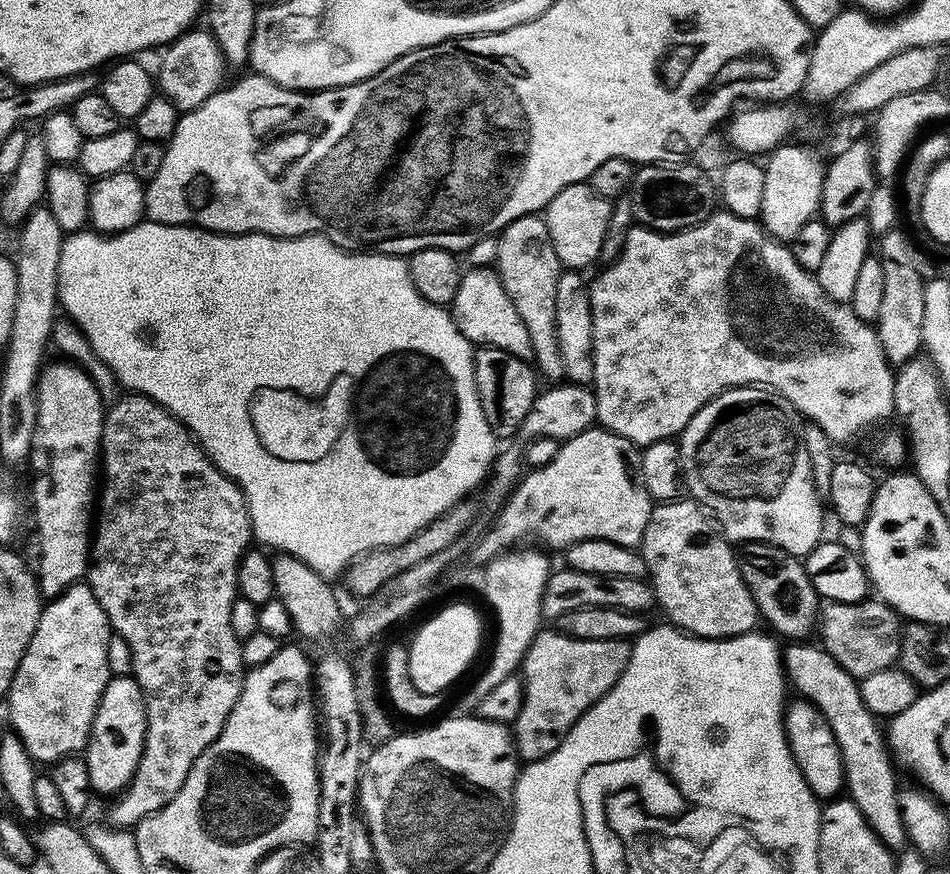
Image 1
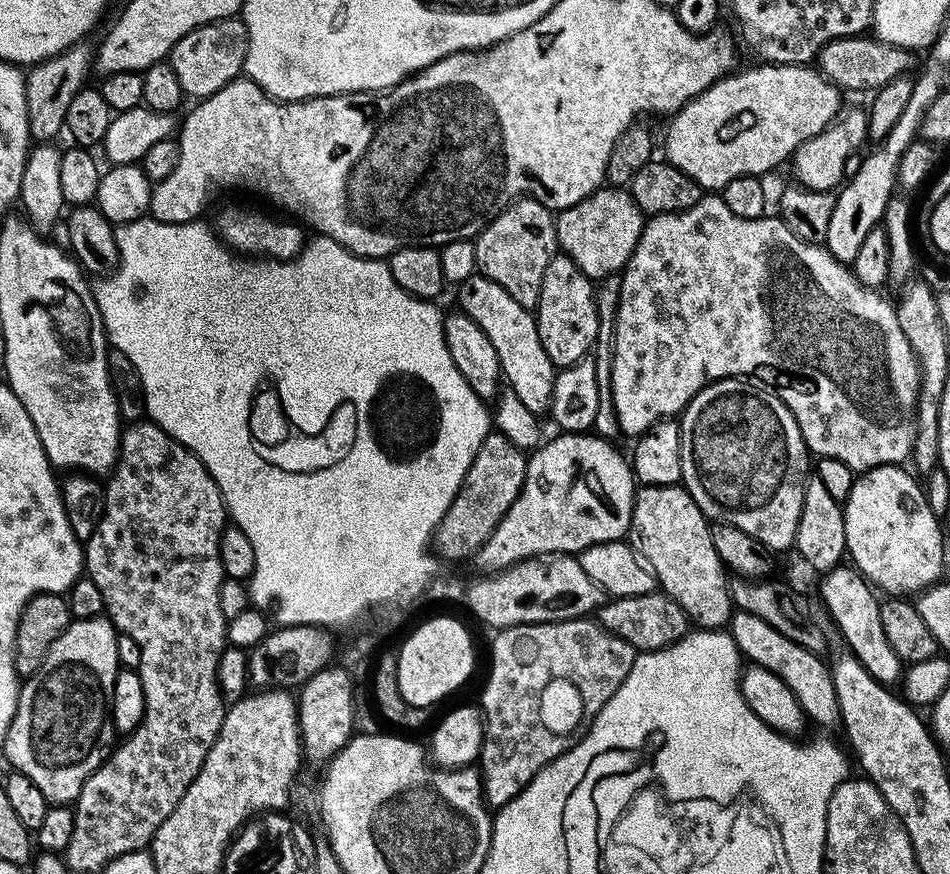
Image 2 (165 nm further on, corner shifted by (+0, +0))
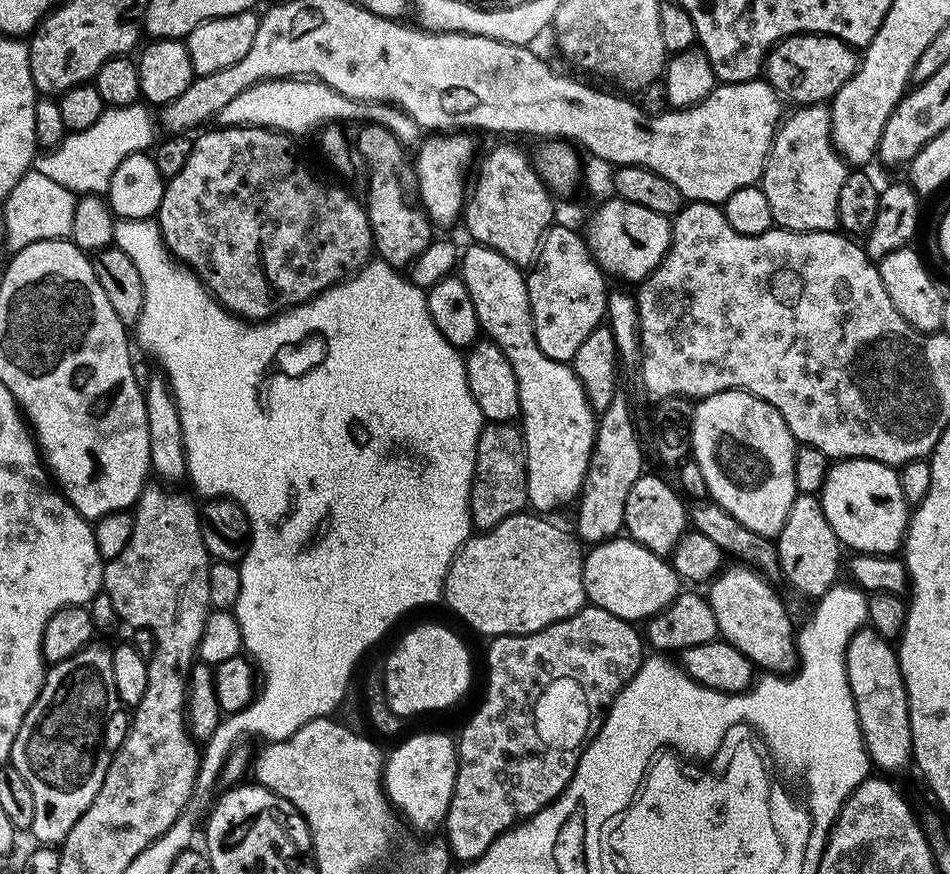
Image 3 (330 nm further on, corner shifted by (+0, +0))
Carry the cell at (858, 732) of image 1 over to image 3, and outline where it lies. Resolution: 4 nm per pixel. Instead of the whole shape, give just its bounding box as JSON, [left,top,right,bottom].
[706,562,798,674]

